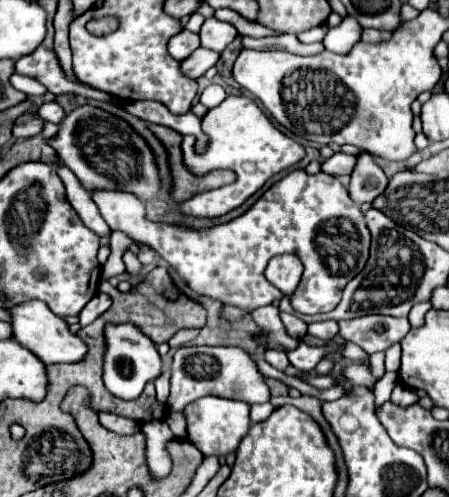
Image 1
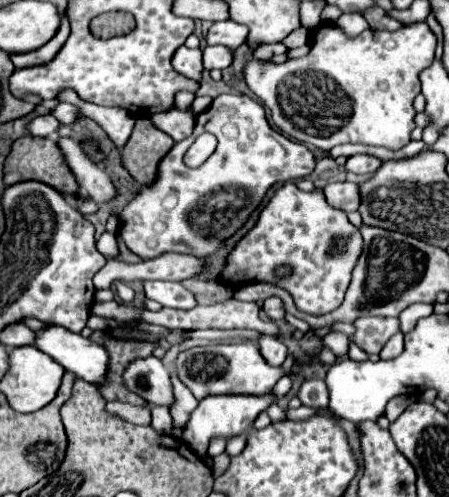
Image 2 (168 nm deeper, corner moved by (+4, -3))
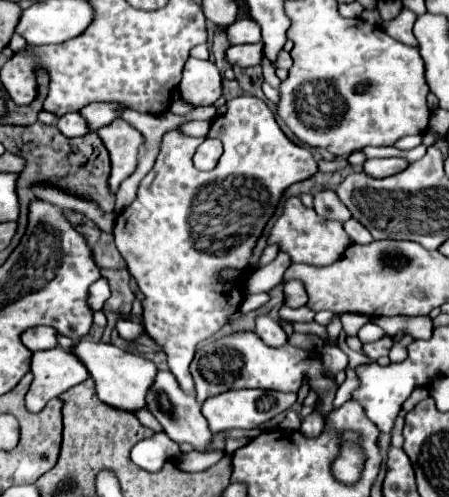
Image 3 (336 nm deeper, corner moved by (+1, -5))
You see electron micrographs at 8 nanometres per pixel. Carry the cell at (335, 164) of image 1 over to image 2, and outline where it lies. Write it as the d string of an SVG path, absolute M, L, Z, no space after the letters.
M351 155L345 163L345 171L351 173L375 173L381 167L381 159L373 155Z

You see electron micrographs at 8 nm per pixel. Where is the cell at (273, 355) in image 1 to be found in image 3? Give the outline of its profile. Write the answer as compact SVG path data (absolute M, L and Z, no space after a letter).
M258 315L256 317L256 333L270 347L280 347L286 343L286 333L278 325L278 321L272 319L270 315Z

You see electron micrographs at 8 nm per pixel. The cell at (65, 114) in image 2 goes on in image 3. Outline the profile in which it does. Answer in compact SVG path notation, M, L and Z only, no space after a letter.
M90 103L80 113L88 121L90 129L98 131L100 127L104 127L104 125L112 123L114 119L118 119L124 109L128 109L128 107L122 105L122 103Z

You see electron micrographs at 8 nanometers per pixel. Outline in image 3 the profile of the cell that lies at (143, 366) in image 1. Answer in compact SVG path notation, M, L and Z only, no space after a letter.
M158 371L158 375L156 375L156 379L154 379L154 385L152 385L146 401L148 401L150 413L160 421L162 431L164 431L174 443L178 443L178 445L188 443L188 445L192 445L198 453L208 453L208 451L212 451L212 449L210 449L210 441L212 441L214 433L210 431L204 415L200 413L200 405L196 403L196 397L194 397L194 395L186 395L186 393L180 389L178 381L174 379L174 375L172 375L170 371Z

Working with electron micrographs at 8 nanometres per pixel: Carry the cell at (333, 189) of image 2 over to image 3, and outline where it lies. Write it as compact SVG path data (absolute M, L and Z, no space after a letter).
M330 189L322 191L314 197L314 211L318 215L322 215L324 219L334 219L334 221L340 221L340 223L350 219L350 211L342 205L338 195Z

